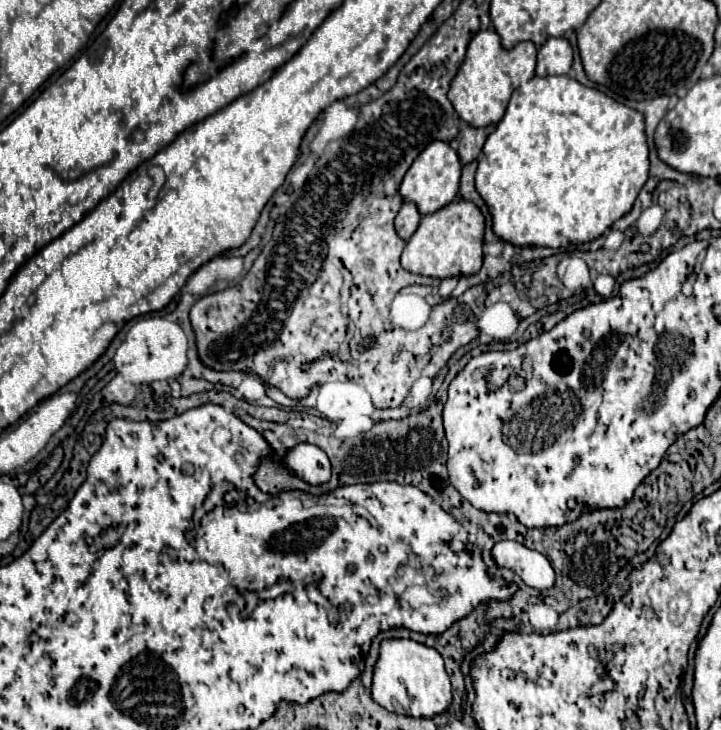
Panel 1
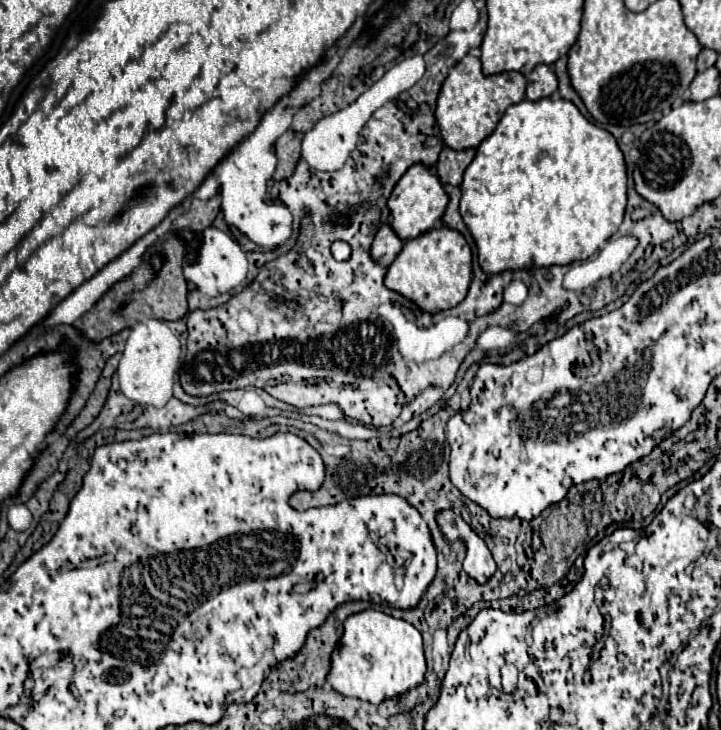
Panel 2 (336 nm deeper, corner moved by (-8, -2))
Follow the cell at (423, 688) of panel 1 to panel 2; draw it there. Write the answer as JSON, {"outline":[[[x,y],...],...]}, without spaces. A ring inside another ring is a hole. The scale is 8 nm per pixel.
{"outline":[[[365,610],[345,620],[345,634],[331,658],[327,682],[341,694],[381,704],[425,682],[427,662],[421,632],[405,620],[379,610]]]}

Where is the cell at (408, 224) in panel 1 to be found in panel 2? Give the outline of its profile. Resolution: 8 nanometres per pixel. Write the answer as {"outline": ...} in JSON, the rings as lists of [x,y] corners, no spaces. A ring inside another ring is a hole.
{"outline":[[[383,224],[379,228],[379,232],[375,234],[375,240],[371,246],[371,256],[375,256],[375,260],[379,264],[389,266],[397,258],[397,254],[401,252],[403,244],[405,242],[397,236],[397,232],[389,224]]]}

